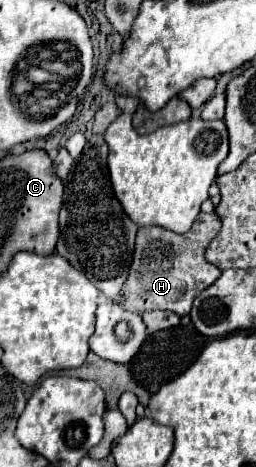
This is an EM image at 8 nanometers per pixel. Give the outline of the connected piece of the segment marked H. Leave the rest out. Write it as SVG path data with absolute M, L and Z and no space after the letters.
M215 211L199 213L193 227L183 235L157 225L139 227L133 261L129 267L129 277L123 285L125 299L121 301L113 299L113 303L119 303L121 307L133 313L161 309L161 311L171 311L179 317L187 315L191 311L191 303L197 297L197 293L213 285L215 279L221 275L221 269L205 259L205 249L219 233L219 229L221 229L221 219Z

